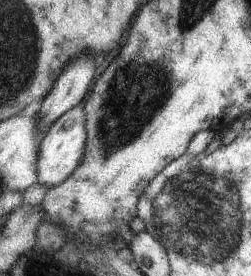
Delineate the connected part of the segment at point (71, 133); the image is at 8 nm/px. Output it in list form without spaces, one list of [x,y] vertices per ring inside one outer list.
[[[86,100],[80,102],[74,110],[66,112],[60,116],[48,130],[44,142],[42,142],[42,158],[40,158],[40,184],[46,184],[50,188],[62,186],[82,164],[86,158],[88,142],[90,142],[90,132],[88,132],[88,110],[86,110]]]

